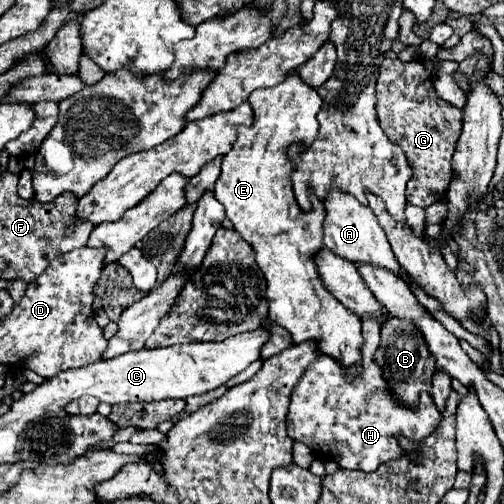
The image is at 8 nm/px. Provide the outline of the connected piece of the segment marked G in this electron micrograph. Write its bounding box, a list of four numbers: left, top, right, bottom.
[377,52,463,208]

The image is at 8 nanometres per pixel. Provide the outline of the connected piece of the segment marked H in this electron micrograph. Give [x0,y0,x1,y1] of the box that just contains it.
[287,318,441,472]

